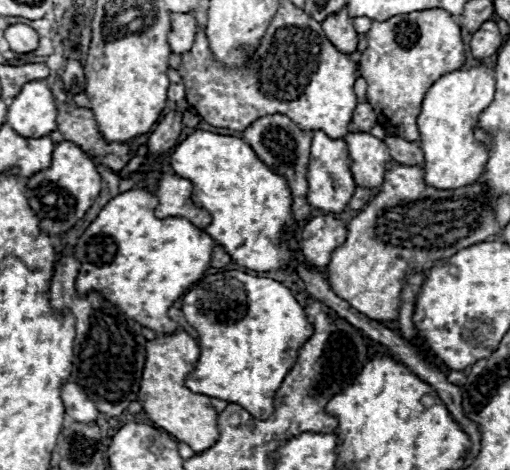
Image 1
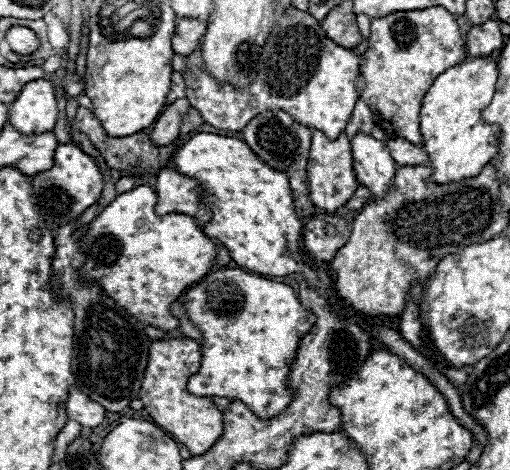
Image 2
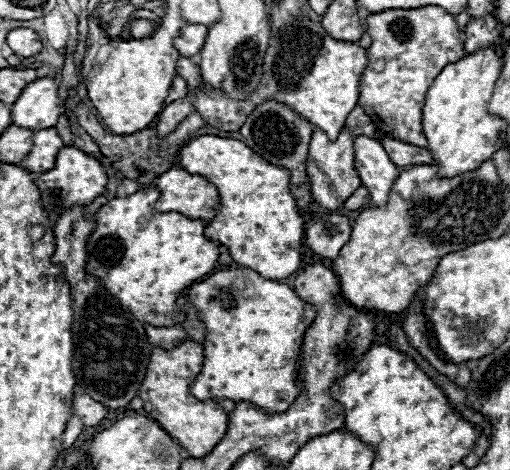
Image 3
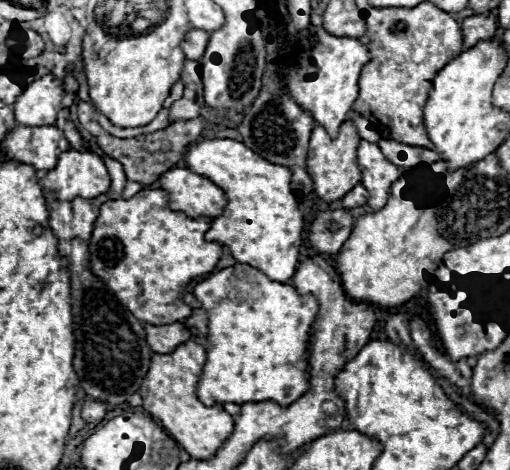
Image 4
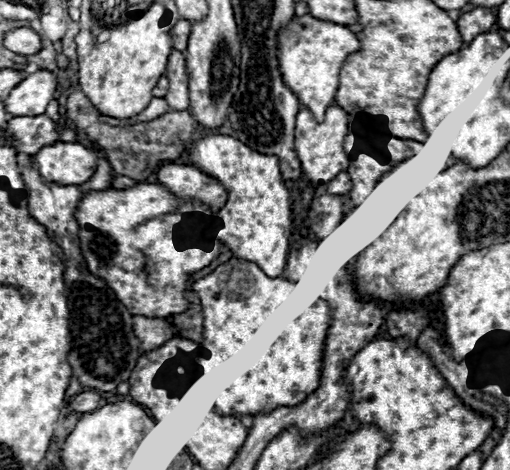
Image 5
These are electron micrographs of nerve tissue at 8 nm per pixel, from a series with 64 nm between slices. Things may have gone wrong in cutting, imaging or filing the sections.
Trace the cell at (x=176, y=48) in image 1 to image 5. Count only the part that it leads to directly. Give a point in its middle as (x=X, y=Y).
(x=180, y=35)

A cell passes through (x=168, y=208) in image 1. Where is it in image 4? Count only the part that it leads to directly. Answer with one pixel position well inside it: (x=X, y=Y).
(x=188, y=192)

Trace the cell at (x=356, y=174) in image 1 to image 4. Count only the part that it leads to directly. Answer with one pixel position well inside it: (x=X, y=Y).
(x=378, y=173)

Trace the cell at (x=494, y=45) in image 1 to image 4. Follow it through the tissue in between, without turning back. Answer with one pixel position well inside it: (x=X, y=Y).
(x=479, y=27)

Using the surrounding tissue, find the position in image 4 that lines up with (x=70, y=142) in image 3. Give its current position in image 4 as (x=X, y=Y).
(x=70, y=142)

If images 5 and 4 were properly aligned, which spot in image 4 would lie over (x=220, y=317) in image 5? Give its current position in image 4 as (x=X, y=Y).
(x=227, y=322)

